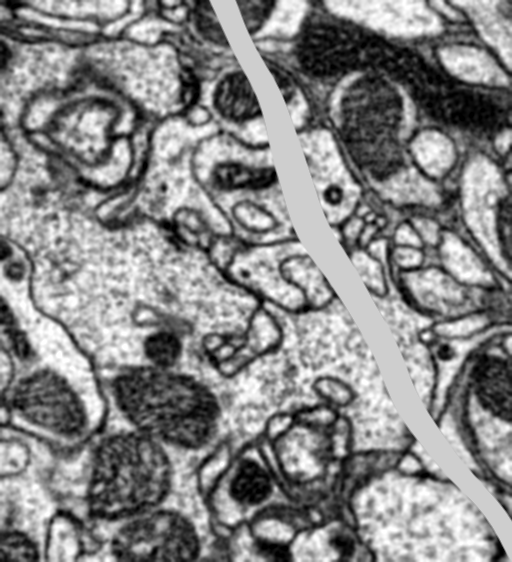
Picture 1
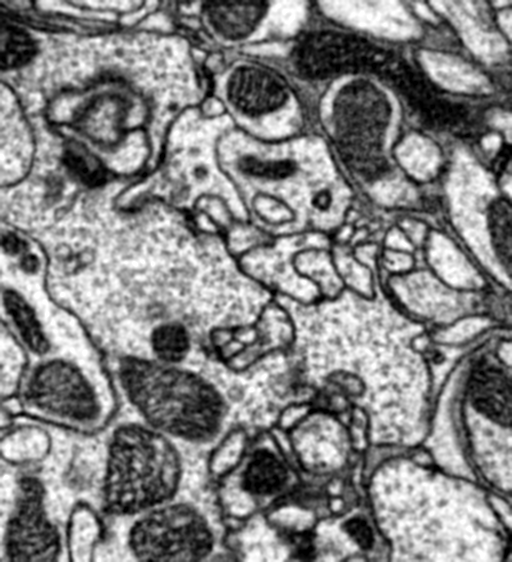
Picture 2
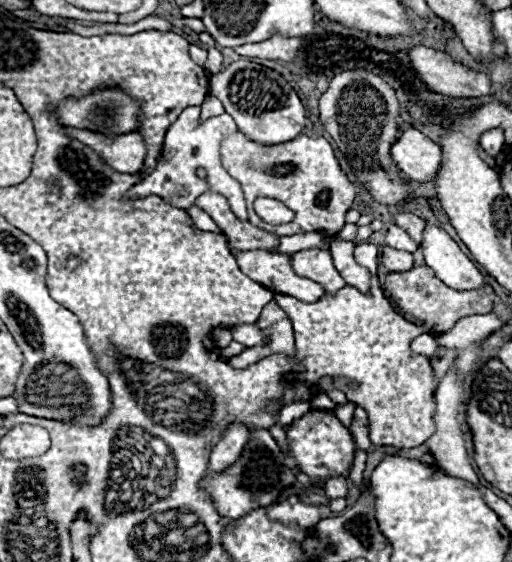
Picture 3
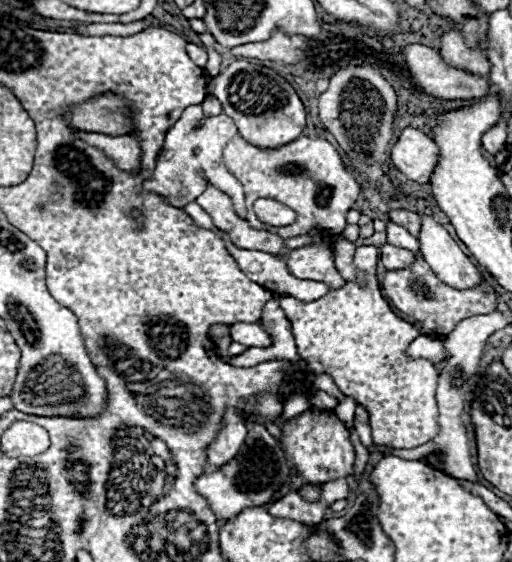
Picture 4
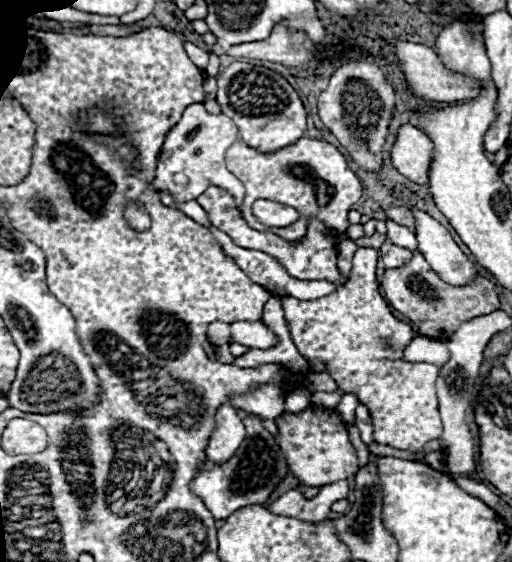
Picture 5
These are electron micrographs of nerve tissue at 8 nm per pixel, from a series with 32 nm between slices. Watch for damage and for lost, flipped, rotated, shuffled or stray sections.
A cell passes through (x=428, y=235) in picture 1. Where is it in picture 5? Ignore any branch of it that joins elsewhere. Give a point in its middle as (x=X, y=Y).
(x=403, y=216)

